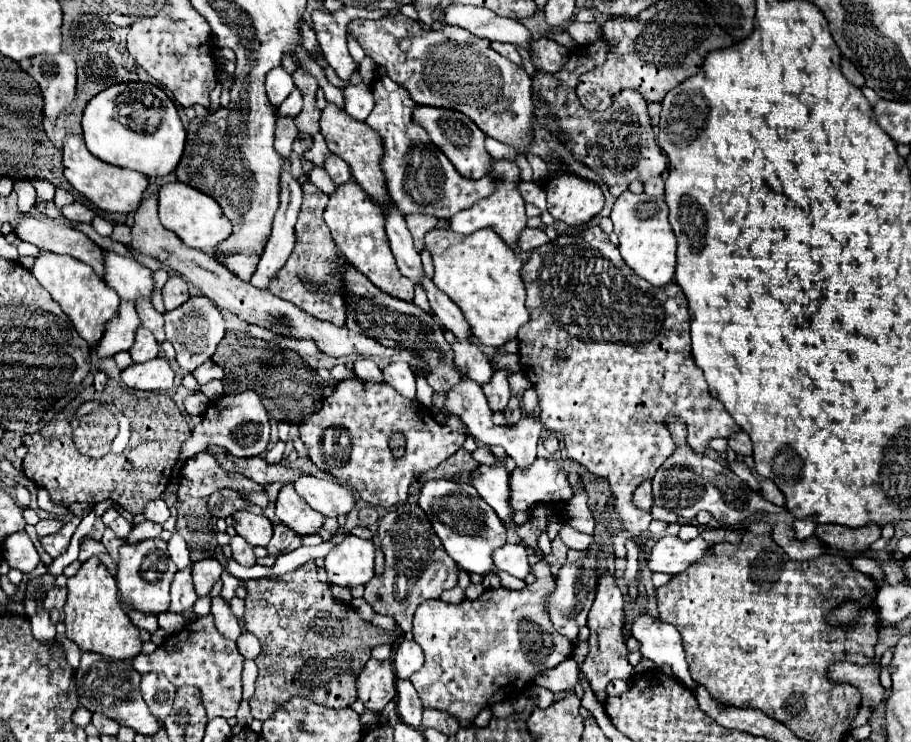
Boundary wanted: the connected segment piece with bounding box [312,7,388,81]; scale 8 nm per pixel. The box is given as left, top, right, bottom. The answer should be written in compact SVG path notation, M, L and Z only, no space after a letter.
M342 7L336 13L316 9L312 13L312 29L316 31L320 49L340 79L348 81L352 71L356 69L356 63L352 61L352 57L348 53L346 25L352 19L378 20L386 15L388 15L388 11L379 9L368 11L367 9L354 9L354 7Z

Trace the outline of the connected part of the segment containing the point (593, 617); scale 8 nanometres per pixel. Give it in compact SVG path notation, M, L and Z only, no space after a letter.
M610 571L598 573L598 585L596 585L596 597L594 605L588 613L588 627L590 627L590 653L586 661L582 663L582 671L594 689L598 701L606 699L606 685L612 679L630 679L634 675L634 667L628 663L628 649L622 637L624 627L624 597L620 587L616 585L616 577Z

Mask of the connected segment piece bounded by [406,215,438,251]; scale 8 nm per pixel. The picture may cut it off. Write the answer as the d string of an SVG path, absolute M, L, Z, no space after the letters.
M406 215L406 223L408 223L408 229L410 229L412 237L414 237L414 247L418 251L422 251L422 247L424 247L424 235L434 225L438 225L438 219L430 217L430 215Z

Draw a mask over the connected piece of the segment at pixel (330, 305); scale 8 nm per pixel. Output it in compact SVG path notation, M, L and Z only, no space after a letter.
M302 181L304 201L302 209L296 221L296 249L282 267L282 271L276 275L276 279L270 283L270 291L278 295L280 299L292 301L306 313L314 315L320 321L330 321L338 327L344 325L346 313L344 313L344 299L340 295L340 289L336 287L334 279L330 277L332 271L332 259L340 255L336 249L336 243L330 237L330 229L326 227L322 213L328 203L328 195L324 195L318 187L314 187L308 181Z

